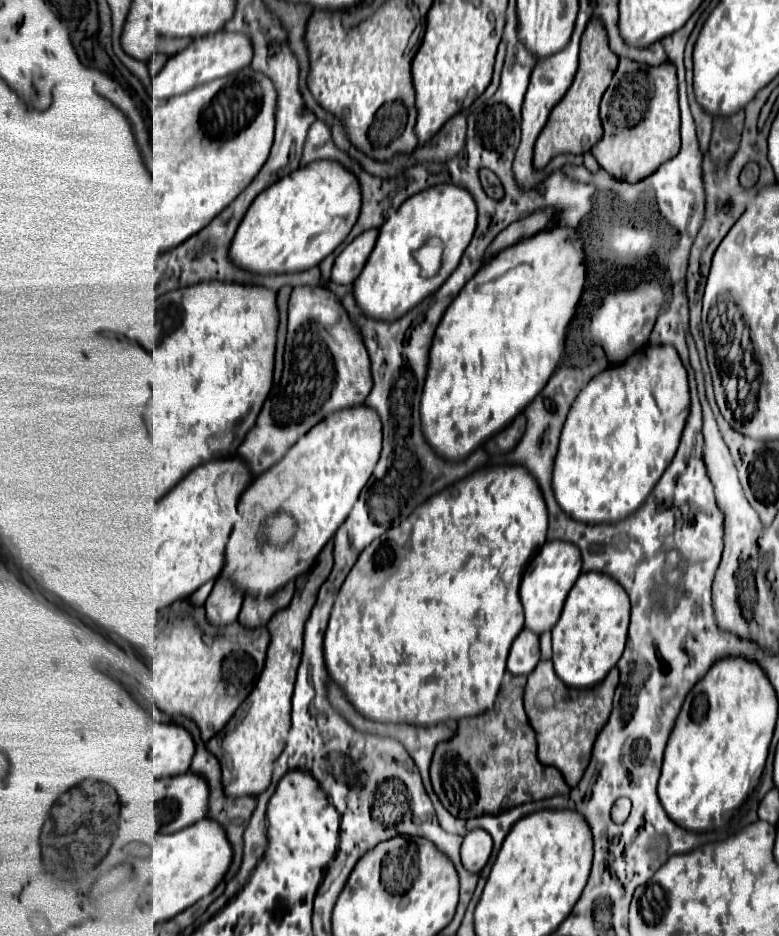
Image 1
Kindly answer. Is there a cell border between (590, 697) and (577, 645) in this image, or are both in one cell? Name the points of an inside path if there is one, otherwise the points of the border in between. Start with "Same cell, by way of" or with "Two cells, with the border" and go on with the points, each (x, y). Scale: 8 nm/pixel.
Two cells, with the border (551, 660), (555, 673), (567, 687), (581, 690), (599, 684)

